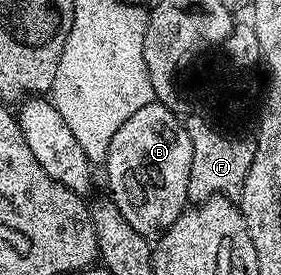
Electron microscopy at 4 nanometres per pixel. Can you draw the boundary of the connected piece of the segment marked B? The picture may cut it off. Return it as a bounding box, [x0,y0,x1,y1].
[106,102,191,238]

